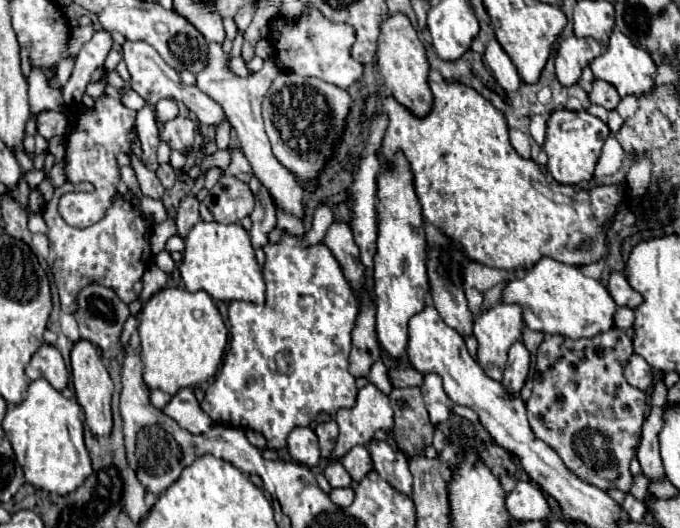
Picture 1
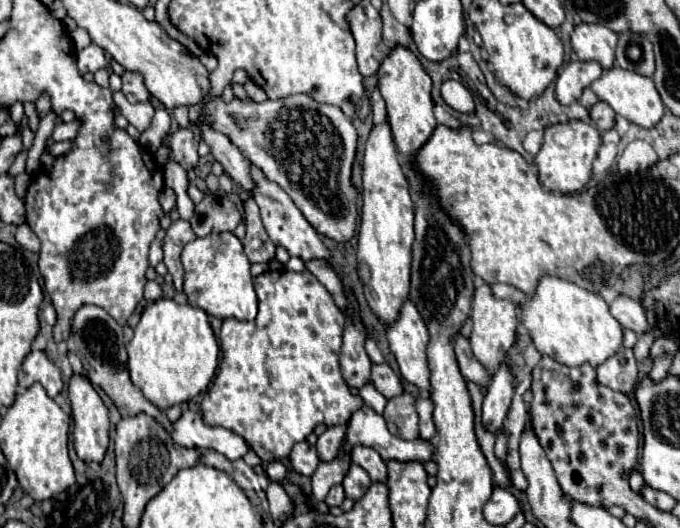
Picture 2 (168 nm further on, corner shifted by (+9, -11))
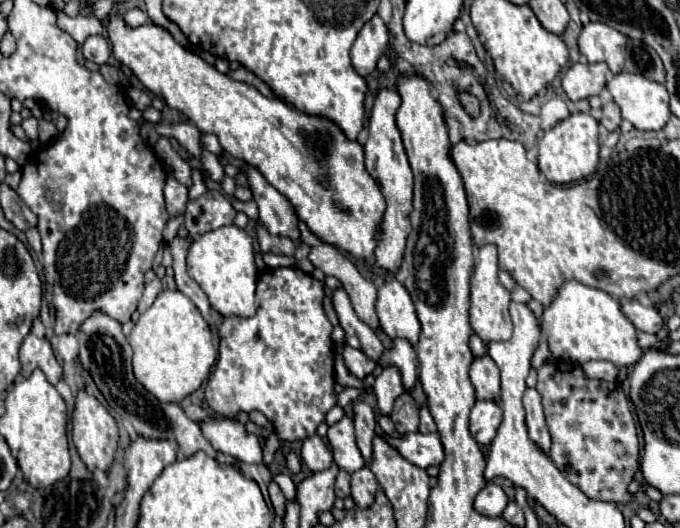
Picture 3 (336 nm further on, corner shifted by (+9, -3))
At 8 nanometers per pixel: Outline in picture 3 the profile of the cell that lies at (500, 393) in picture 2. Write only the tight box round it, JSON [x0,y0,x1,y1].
[470,401,502,445]

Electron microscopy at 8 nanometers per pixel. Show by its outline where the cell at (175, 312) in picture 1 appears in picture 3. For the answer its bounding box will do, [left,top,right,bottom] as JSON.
[128,291,216,403]

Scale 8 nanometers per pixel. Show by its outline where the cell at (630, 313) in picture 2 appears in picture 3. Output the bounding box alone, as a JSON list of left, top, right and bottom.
[622,299,664,333]

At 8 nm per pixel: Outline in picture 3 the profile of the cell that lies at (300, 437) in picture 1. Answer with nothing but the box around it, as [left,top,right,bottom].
[302,435,334,473]

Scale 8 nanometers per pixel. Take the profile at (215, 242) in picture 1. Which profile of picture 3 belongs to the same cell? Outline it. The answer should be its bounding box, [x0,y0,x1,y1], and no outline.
[188,225,258,317]

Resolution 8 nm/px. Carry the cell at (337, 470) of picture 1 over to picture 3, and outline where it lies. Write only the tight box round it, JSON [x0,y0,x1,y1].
[334,469,350,499]

